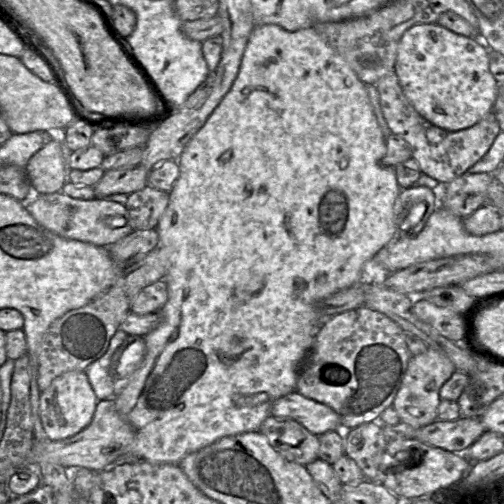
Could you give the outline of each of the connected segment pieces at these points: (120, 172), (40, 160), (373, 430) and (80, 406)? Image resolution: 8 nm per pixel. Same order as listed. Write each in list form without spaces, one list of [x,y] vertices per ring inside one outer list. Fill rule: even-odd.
[[[142,165],[130,169],[116,169],[105,172],[94,186],[96,198],[106,198],[113,194],[129,195],[147,186],[150,171]]]
[[[53,139],[29,160],[25,167],[33,195],[60,192],[67,182],[68,168],[62,157],[61,144]]]
[[[379,421],[353,428],[345,440],[345,454],[362,470],[365,479],[383,483],[383,454],[389,440]]]
[[[85,371],[66,372],[40,393],[39,414],[43,430],[52,441],[65,440],[85,429],[94,416],[98,399]]]

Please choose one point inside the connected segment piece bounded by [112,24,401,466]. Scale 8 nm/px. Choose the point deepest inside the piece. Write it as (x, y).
(282, 196)

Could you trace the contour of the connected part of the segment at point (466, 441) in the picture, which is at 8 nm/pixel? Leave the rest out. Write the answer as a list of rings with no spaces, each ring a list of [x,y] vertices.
[[[461,416],[454,421],[437,419],[416,429],[415,439],[450,452],[464,454],[485,431],[480,418]]]

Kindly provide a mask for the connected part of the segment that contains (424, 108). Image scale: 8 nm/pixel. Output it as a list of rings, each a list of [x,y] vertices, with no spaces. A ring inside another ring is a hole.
[[[417,24],[400,39],[395,73],[403,93],[427,121],[448,131],[478,123],[493,111],[498,82],[490,72],[489,48],[480,37],[455,33],[440,24]]]

